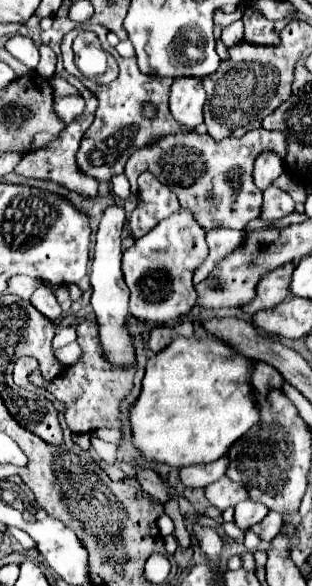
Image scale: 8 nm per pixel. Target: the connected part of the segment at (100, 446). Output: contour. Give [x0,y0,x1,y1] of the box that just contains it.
[91,436,118,464]

